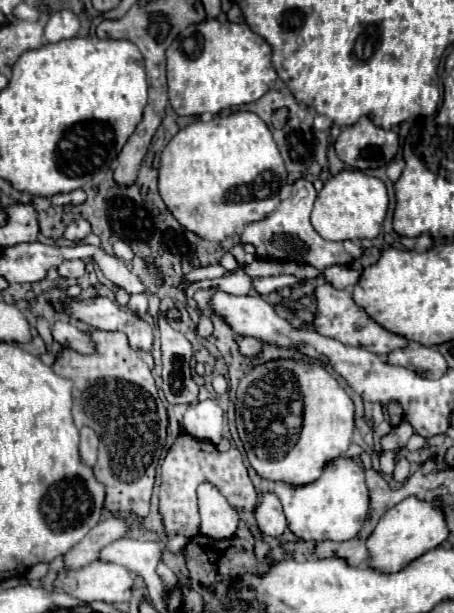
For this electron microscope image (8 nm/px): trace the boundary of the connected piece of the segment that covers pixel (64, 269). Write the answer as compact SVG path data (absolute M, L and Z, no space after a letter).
M74 259L74 261L64 261L58 267L60 277L82 277L84 275L84 261L82 259Z

